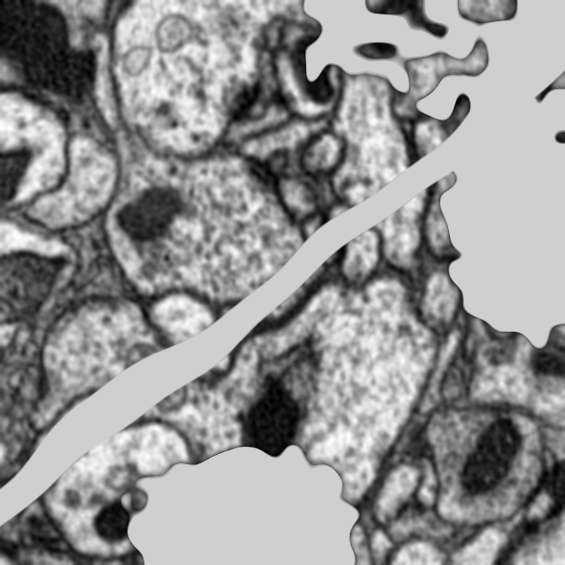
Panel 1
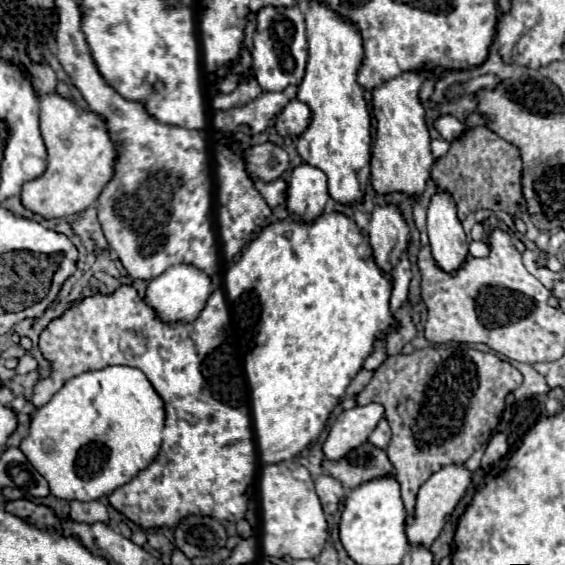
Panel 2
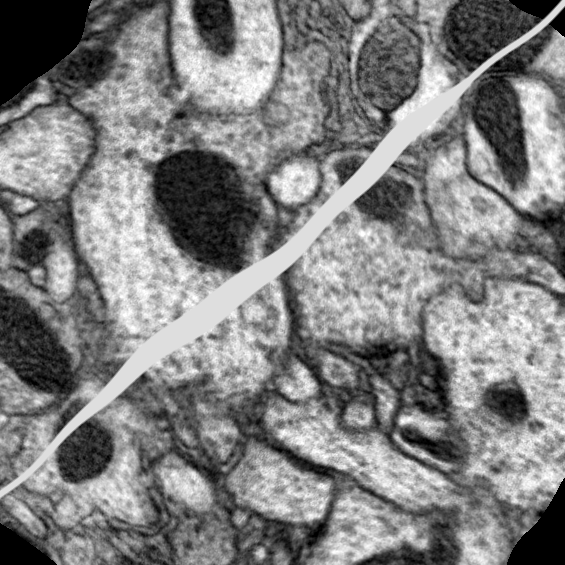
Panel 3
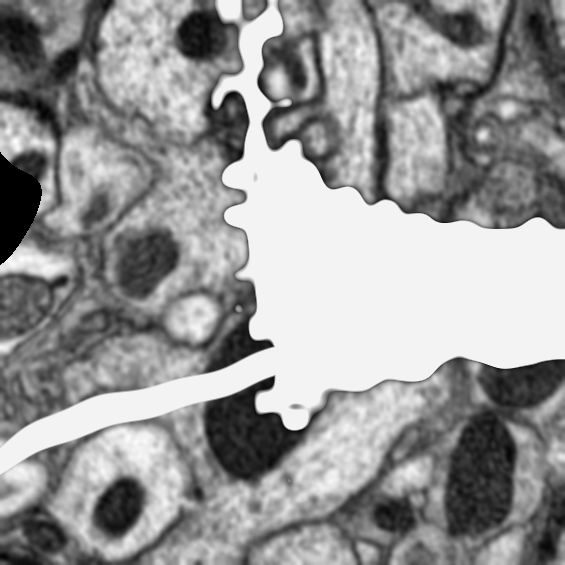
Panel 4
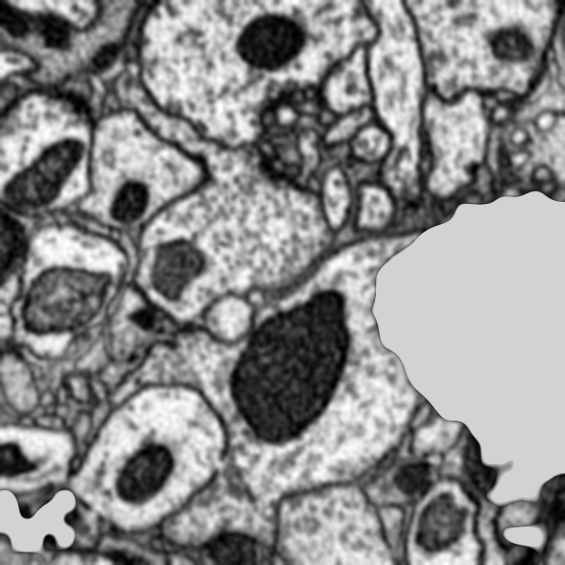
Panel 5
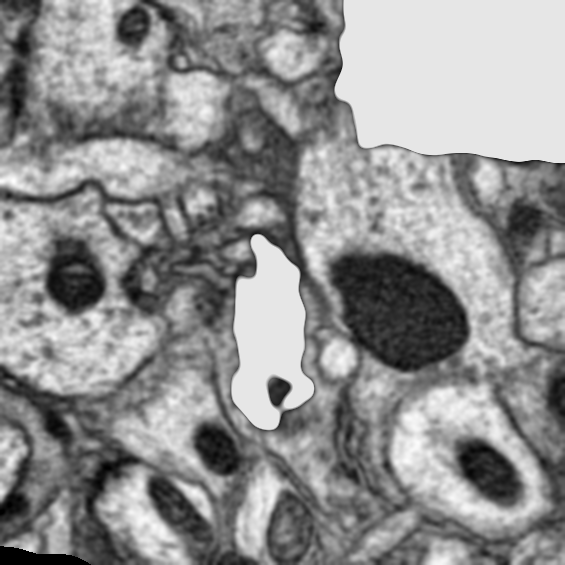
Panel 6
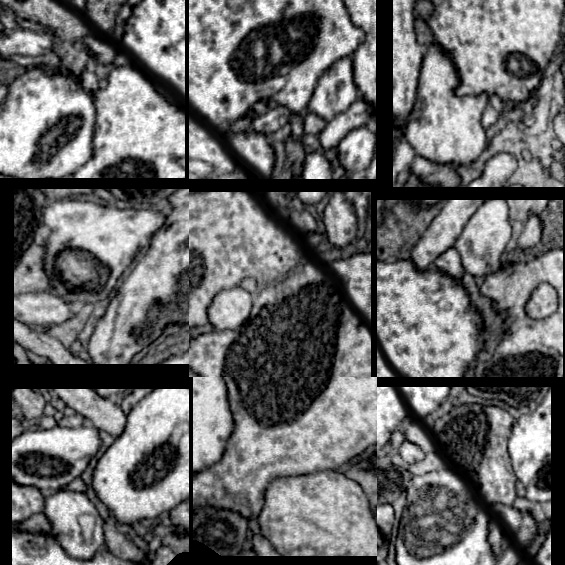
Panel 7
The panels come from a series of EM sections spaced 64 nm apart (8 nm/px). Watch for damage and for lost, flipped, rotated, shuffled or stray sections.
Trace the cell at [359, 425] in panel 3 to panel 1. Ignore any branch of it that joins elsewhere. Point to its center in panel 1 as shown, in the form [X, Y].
[321, 156]

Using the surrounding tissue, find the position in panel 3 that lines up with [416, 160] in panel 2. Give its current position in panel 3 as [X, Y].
[244, 490]

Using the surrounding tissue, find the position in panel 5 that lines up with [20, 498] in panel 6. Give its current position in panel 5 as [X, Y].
[26, 25]

